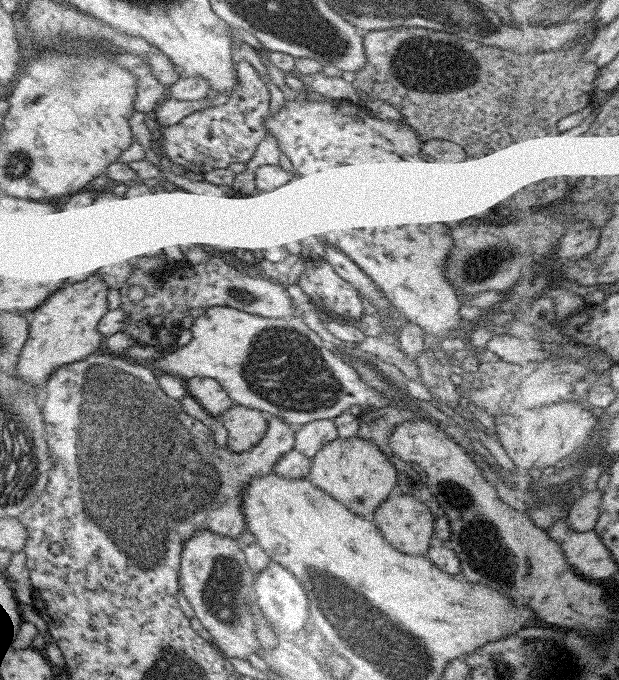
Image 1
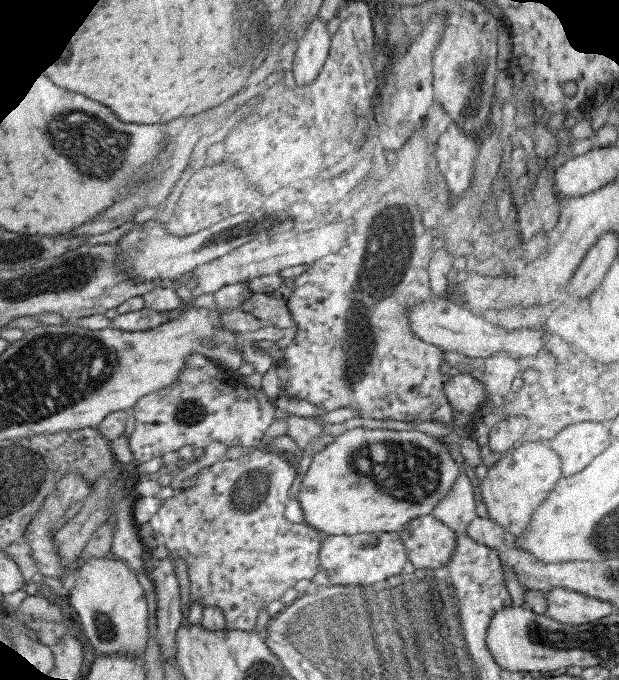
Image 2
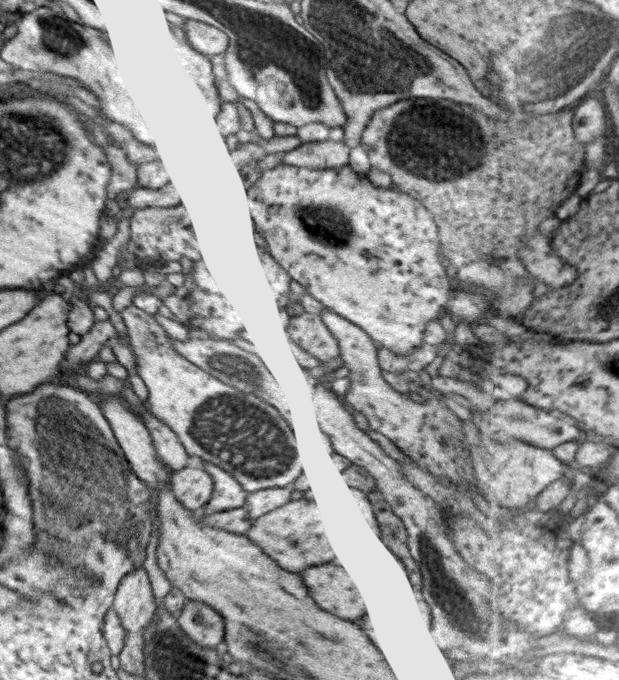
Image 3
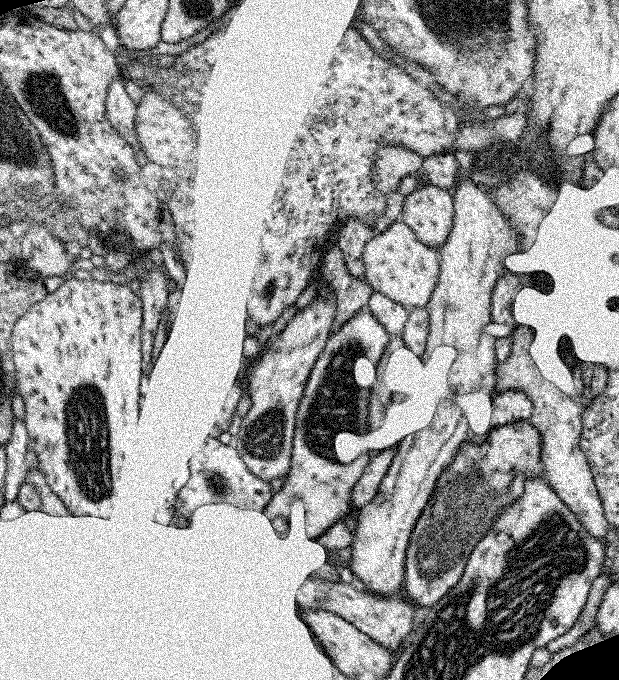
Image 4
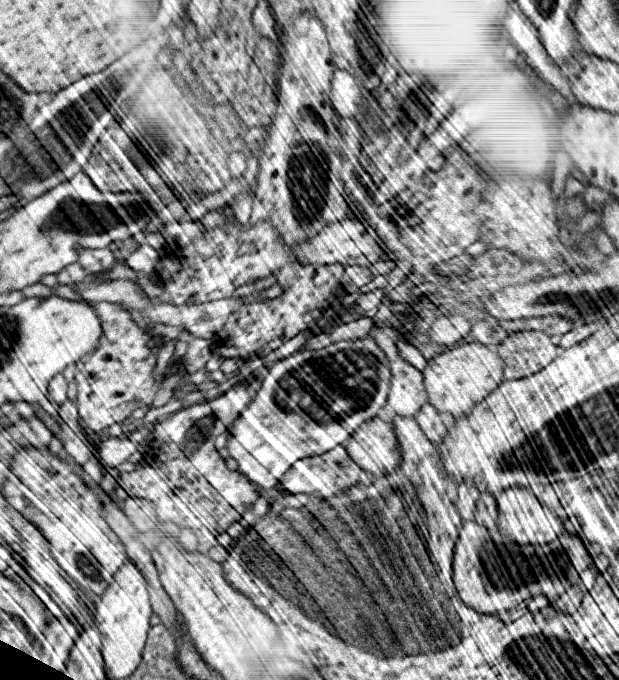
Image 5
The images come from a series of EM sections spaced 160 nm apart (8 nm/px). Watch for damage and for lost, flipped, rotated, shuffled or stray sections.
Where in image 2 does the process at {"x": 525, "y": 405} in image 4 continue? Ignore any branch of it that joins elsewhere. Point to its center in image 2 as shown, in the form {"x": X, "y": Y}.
{"x": 519, "y": 640}

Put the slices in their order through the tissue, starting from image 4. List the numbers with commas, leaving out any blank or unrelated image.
4, 3, 1, 5, 2

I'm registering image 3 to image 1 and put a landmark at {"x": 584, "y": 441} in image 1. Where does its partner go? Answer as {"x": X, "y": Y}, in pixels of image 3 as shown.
{"x": 547, "y": 495}

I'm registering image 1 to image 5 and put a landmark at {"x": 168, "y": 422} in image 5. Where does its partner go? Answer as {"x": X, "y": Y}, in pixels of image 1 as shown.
{"x": 205, "y": 256}

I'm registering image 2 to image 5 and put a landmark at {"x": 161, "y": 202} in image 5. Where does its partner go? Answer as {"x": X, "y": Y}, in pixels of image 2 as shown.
{"x": 227, "y": 239}

